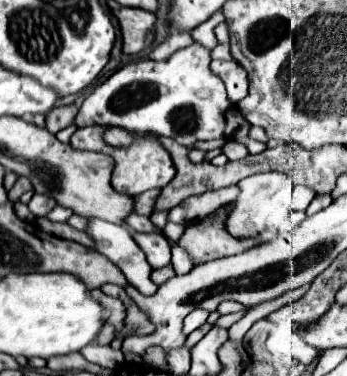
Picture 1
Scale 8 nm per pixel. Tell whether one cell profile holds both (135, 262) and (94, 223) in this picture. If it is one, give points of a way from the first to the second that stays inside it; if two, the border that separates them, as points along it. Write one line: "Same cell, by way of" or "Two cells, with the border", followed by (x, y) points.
Same cell, by way of (116, 242)

